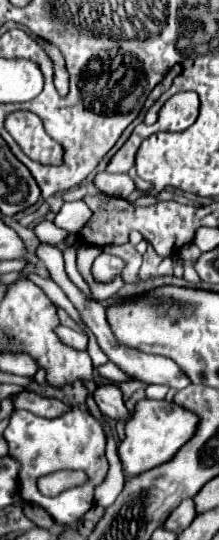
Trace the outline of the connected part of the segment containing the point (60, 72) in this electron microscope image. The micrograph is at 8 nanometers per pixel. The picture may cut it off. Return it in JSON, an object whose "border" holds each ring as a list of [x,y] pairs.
{"border":[[[36,38],[36,40],[40,46],[43,46],[43,50],[45,50],[45,52],[51,56],[51,60],[53,60],[53,82],[57,92],[59,92],[61,96],[67,95],[67,92],[69,92],[69,74],[67,68],[65,68],[65,60],[63,60],[63,54],[59,52],[59,48],[57,48],[57,46],[49,44],[47,40],[43,40],[41,38]]]}

